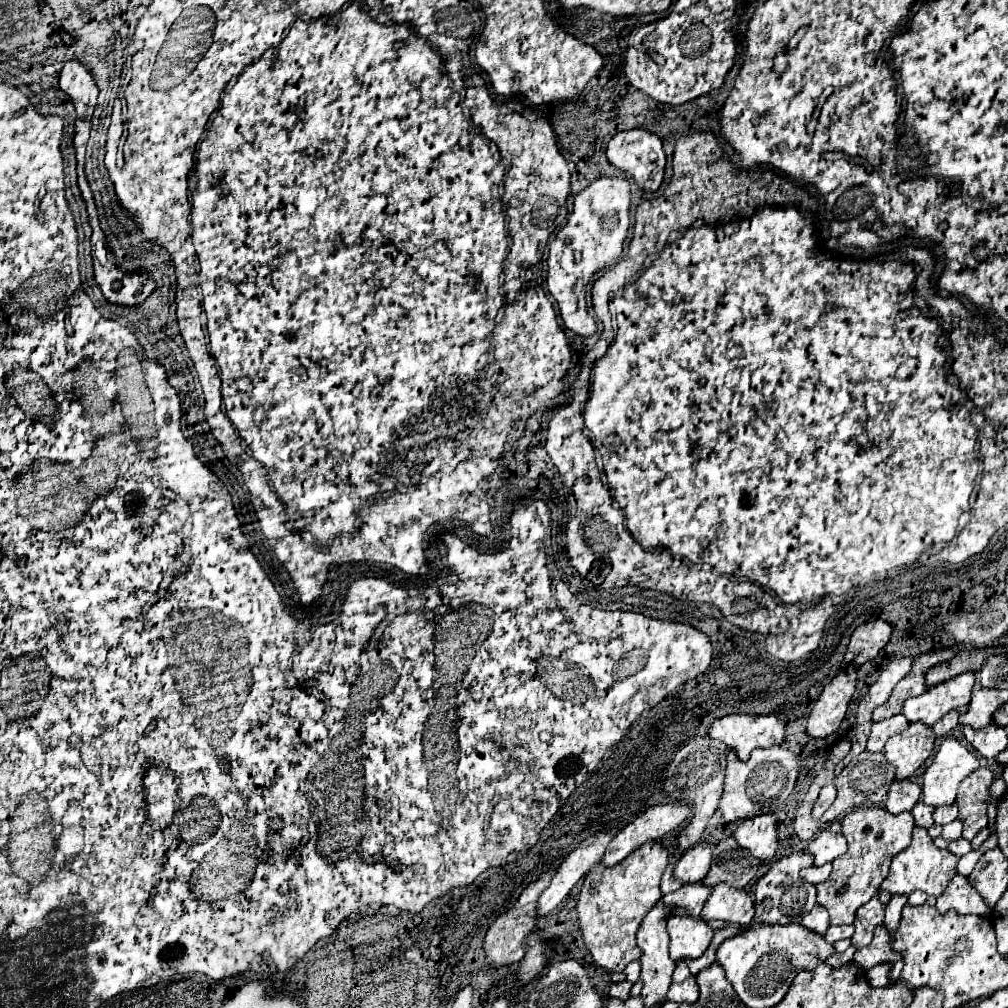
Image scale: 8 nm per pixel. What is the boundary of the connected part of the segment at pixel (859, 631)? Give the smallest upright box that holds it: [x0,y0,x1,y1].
[847,619,891,667]

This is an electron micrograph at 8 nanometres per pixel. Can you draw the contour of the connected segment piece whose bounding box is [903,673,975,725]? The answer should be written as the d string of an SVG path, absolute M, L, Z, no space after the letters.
M961 673L937 687L929 687L923 695L907 699L903 705L903 715L911 723L933 725L951 709L959 709L969 703L975 685L973 673Z

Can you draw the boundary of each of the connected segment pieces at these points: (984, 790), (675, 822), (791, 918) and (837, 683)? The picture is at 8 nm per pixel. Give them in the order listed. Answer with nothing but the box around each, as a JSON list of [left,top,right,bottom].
[[959,767,995,841],[601,803,691,867],[755,851,817,925],[807,665,857,737]]

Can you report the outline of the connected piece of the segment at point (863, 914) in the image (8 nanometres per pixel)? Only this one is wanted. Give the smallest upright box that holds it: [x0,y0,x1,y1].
[851,895,885,949]

